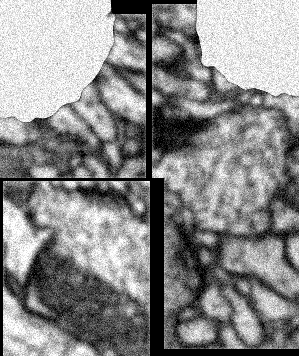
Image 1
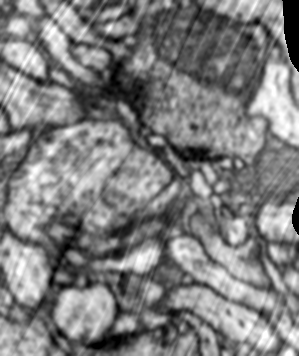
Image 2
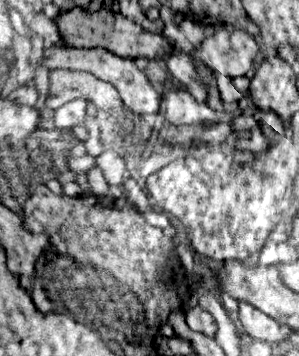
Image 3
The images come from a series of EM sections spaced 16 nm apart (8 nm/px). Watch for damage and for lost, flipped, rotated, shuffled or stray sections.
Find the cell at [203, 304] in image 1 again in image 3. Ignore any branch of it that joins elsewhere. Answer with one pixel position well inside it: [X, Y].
[197, 318]

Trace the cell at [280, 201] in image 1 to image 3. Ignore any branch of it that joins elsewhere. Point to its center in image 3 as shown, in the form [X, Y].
[275, 254]

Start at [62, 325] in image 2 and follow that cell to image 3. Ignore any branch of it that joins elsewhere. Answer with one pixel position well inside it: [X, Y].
[229, 55]

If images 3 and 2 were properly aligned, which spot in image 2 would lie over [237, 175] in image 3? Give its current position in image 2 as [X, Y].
[72, 203]

